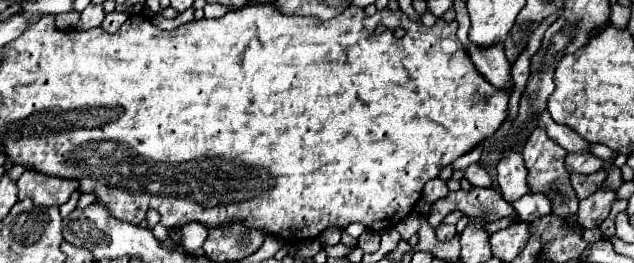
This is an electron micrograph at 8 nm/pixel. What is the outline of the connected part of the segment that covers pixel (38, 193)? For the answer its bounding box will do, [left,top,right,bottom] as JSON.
[17,172,77,206]

